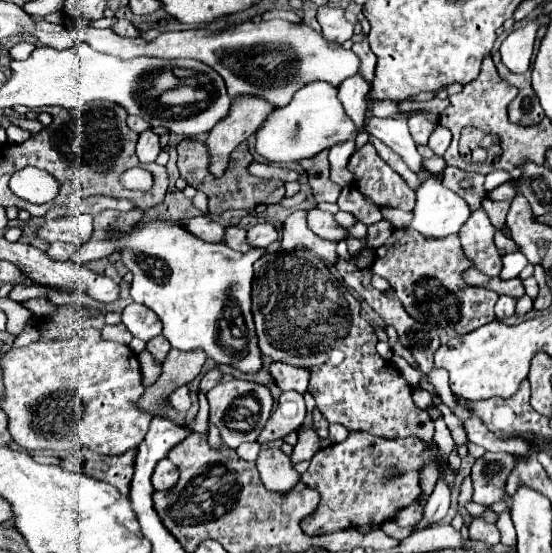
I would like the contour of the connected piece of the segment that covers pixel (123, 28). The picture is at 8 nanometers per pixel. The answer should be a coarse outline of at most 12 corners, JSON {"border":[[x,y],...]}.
{"border":[[118,20],[112,30],[118,36],[142,36],[130,20]]}

